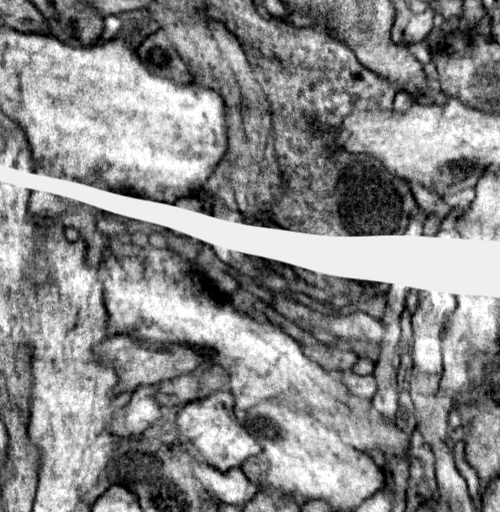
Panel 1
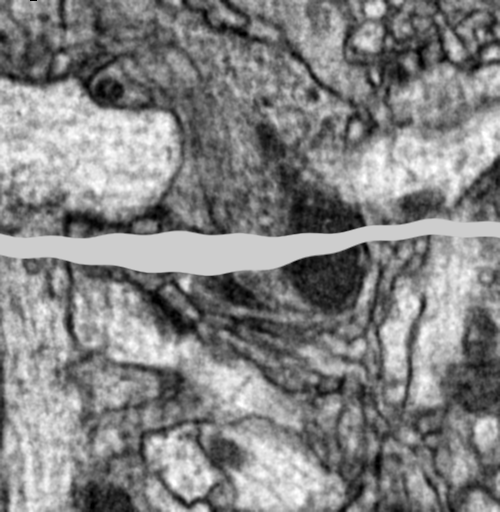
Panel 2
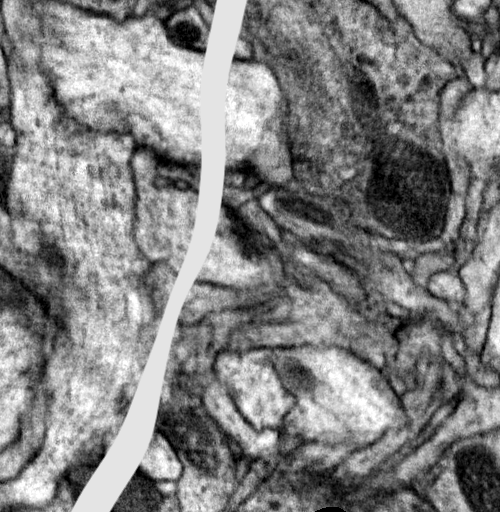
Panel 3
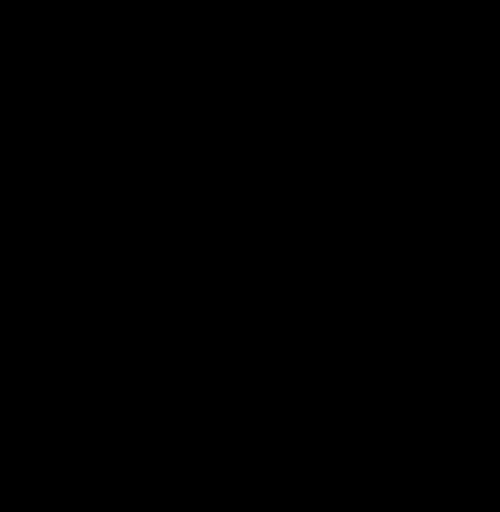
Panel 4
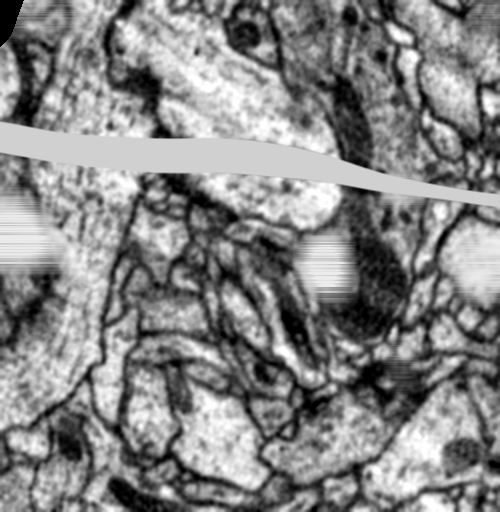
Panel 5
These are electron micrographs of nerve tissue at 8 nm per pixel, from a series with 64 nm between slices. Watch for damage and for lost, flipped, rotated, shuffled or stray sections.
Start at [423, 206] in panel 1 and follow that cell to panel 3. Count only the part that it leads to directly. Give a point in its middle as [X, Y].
[460, 171]

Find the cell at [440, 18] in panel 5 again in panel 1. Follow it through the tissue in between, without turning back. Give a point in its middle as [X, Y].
[359, 17]

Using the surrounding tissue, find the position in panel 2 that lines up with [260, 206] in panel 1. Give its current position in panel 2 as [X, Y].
[217, 225]

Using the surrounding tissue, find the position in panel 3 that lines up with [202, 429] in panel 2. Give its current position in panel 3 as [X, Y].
[281, 355]

